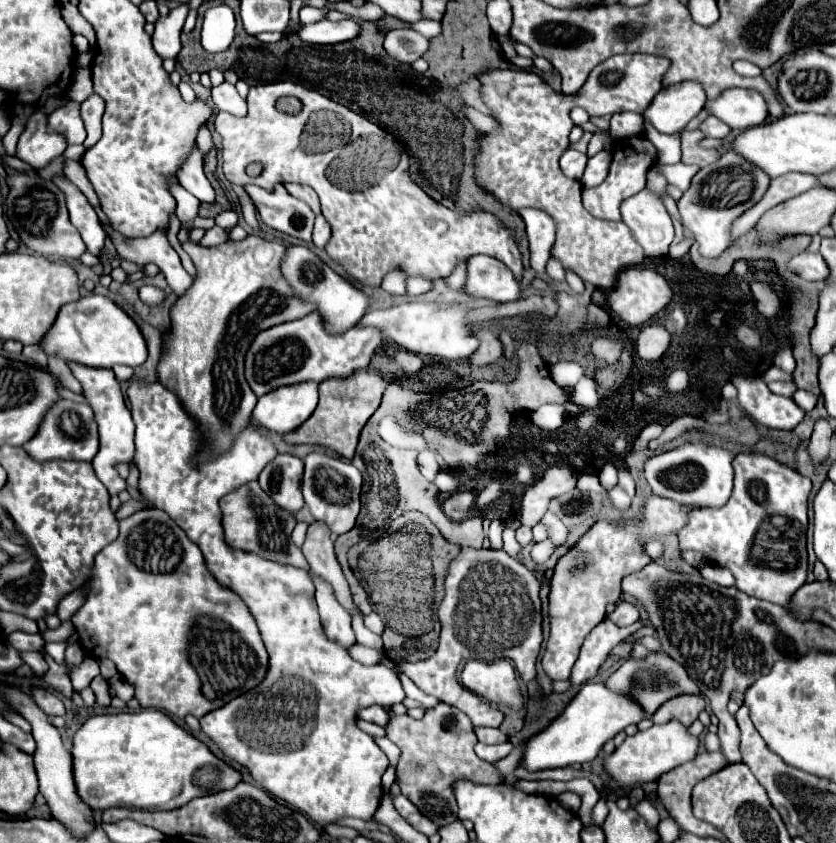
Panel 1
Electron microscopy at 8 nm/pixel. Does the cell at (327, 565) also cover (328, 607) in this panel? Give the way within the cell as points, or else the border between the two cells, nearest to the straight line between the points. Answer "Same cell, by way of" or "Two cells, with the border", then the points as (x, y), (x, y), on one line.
Two cells, with the border (312, 576), (324, 579), (331, 585), (337, 601), (351, 616)

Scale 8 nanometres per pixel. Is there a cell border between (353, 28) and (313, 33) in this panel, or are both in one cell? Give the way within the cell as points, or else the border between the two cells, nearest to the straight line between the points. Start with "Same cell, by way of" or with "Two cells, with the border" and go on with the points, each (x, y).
Same cell, by way of (333, 33)

